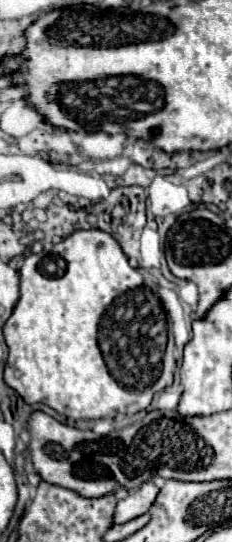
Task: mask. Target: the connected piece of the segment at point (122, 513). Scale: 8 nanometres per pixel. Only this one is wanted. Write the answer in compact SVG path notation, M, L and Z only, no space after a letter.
M149 481L149 483L143 483L139 487L139 491L131 493L127 499L121 499L117 503L117 509L115 509L115 523L127 523L127 521L147 513L157 491L159 489Z

